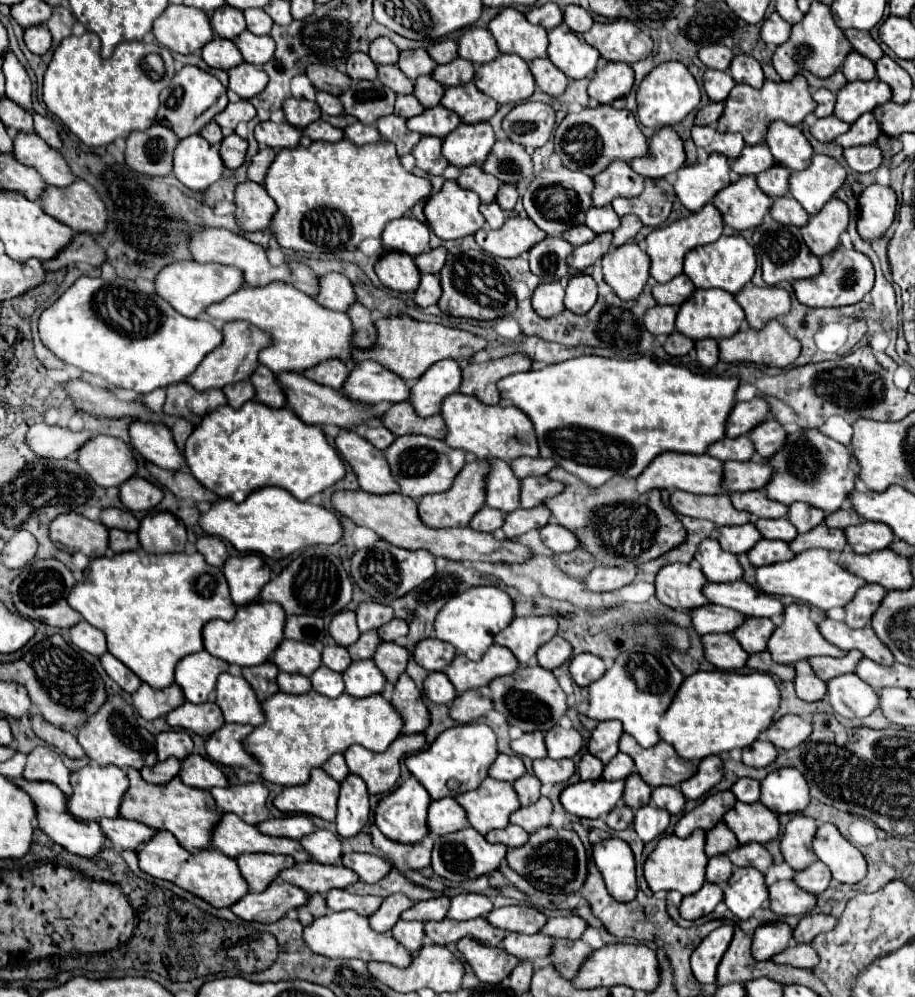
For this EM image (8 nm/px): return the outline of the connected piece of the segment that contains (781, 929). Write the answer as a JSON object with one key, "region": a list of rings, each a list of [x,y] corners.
{"region":[[[784,921],[764,923],[756,929],[752,937],[752,957],[754,959],[770,959],[772,955],[784,951],[790,945],[792,929]]]}

